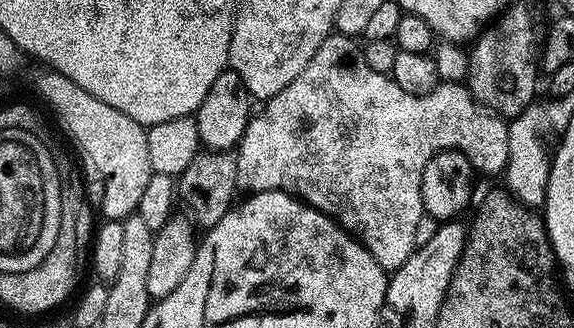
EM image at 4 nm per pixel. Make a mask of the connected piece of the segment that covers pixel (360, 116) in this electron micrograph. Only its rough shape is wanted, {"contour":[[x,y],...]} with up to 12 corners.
{"contour":[[342,35],[247,123],[235,183],[328,213],[383,269],[443,149],[502,174],[463,83],[409,95]]}

